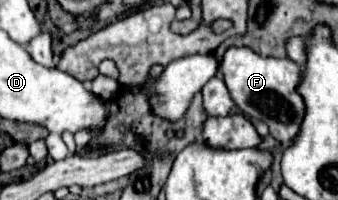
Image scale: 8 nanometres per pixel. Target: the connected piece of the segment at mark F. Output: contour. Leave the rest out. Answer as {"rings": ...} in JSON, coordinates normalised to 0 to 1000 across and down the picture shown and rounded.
{"rings":[[[680,230],[663,260],[645,350],[663,380],[663,420],[704,560],[740,600],[775,600],[799,640],[799,680],[822,710],[858,710],[882,670],[899,580],[893,480],[876,460],[882,320],[846,290],[781,290],[734,230]]]}

